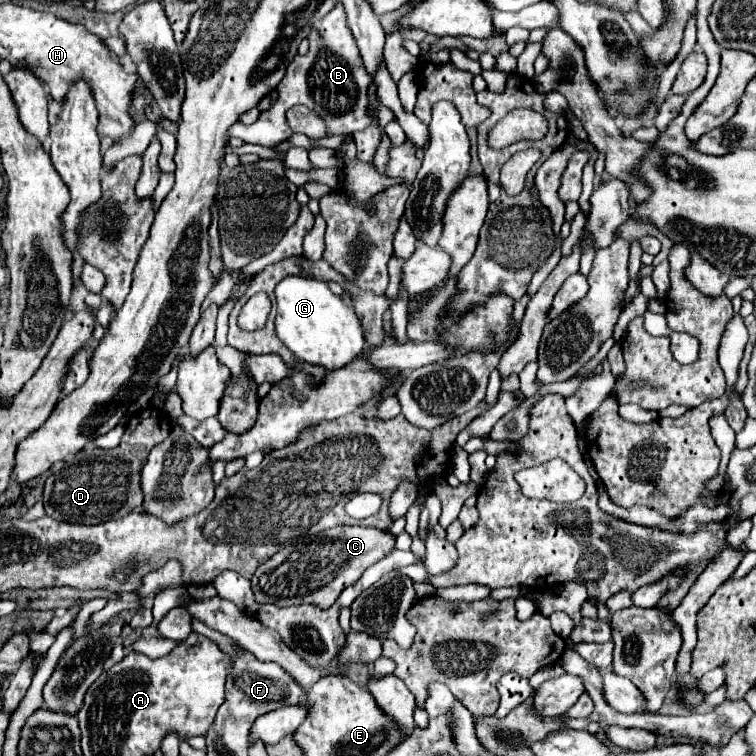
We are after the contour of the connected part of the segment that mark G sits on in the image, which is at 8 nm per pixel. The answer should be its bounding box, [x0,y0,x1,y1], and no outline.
[276,276,366,372]

